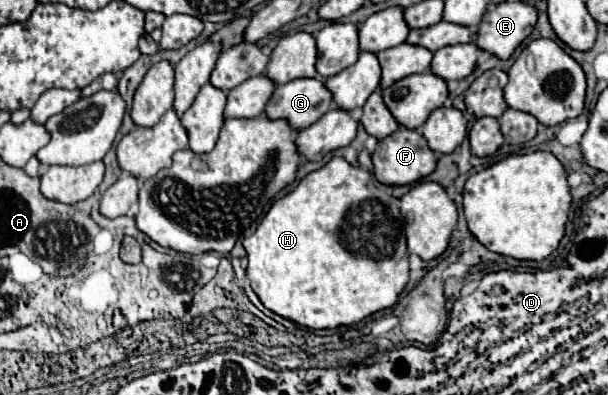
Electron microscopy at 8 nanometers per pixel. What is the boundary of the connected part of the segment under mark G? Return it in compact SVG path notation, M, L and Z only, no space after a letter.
M302 78L278 86L266 104L268 120L286 120L292 130L314 124L332 108L332 96L322 80Z

